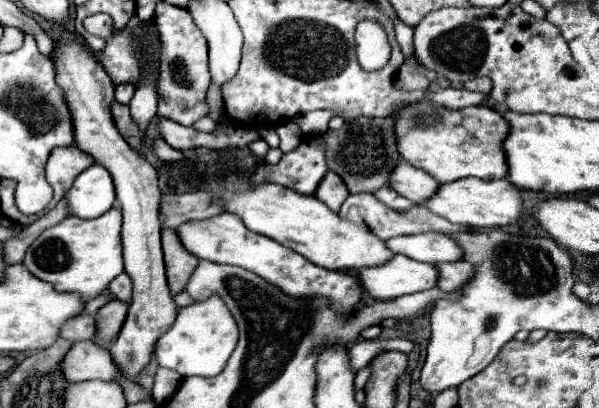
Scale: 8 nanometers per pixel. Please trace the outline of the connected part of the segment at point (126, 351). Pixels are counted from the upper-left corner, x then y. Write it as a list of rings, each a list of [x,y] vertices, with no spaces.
[[[59,43],[57,53],[53,55],[57,67],[57,83],[65,91],[65,99],[73,113],[75,127],[75,145],[95,157],[107,171],[111,171],[117,203],[121,203],[123,211],[123,259],[125,273],[133,279],[133,303],[129,305],[127,319],[121,327],[121,333],[115,341],[109,343],[109,353],[113,355],[113,363],[121,367],[121,377],[137,383],[139,373],[149,365],[157,339],[173,325],[173,319],[179,311],[173,301],[163,265],[161,251],[161,221],[159,221],[159,185],[157,171],[149,165],[145,157],[141,157],[135,149],[131,149],[125,139],[115,129],[113,117],[109,113],[109,105],[115,101],[113,97],[113,81],[105,73],[105,69],[97,63],[97,59],[81,45],[75,43]]]

